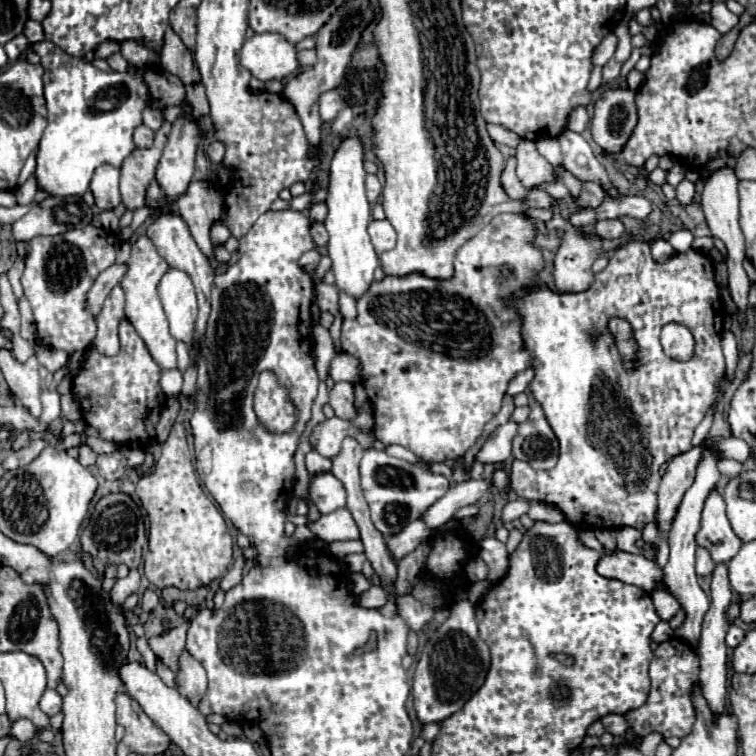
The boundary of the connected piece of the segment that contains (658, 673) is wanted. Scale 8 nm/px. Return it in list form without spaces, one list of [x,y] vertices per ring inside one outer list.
[[[669,640],[657,646],[649,668],[651,694],[641,708],[623,715],[627,726],[633,730],[637,738],[645,738],[651,732],[659,732],[663,734],[663,738],[669,738],[669,736],[685,738],[691,732],[695,724],[695,706],[691,696],[699,678],[699,658],[693,650],[687,650],[687,652],[689,654],[681,654]]]

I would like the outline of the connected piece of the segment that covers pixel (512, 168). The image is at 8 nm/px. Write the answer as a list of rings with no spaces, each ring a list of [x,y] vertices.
[[[515,157],[508,159],[507,164],[505,164],[505,170],[503,170],[503,176],[501,176],[501,182],[503,182],[503,188],[507,190],[507,194],[509,194],[511,198],[521,200],[521,198],[525,198],[527,190],[521,186],[521,182],[519,182],[519,178],[517,178],[516,164]]]

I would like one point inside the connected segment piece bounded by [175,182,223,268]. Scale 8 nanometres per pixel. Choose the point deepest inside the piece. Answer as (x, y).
(201, 205)

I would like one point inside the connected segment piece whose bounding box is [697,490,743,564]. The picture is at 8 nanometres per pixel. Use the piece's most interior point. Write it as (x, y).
(716, 534)

